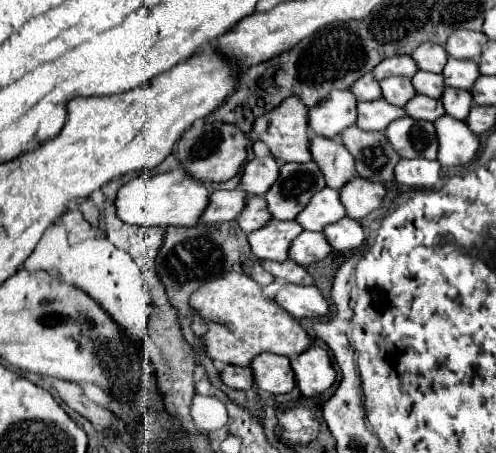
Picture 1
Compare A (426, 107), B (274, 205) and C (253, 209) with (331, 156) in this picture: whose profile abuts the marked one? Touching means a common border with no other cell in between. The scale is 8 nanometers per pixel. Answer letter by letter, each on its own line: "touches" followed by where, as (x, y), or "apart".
A: apart
B: touches (321, 171)
C: apart

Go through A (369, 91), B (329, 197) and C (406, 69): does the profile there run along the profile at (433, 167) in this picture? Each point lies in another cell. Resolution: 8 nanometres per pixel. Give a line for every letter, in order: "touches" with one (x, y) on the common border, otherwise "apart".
A: apart
B: apart
C: apart

